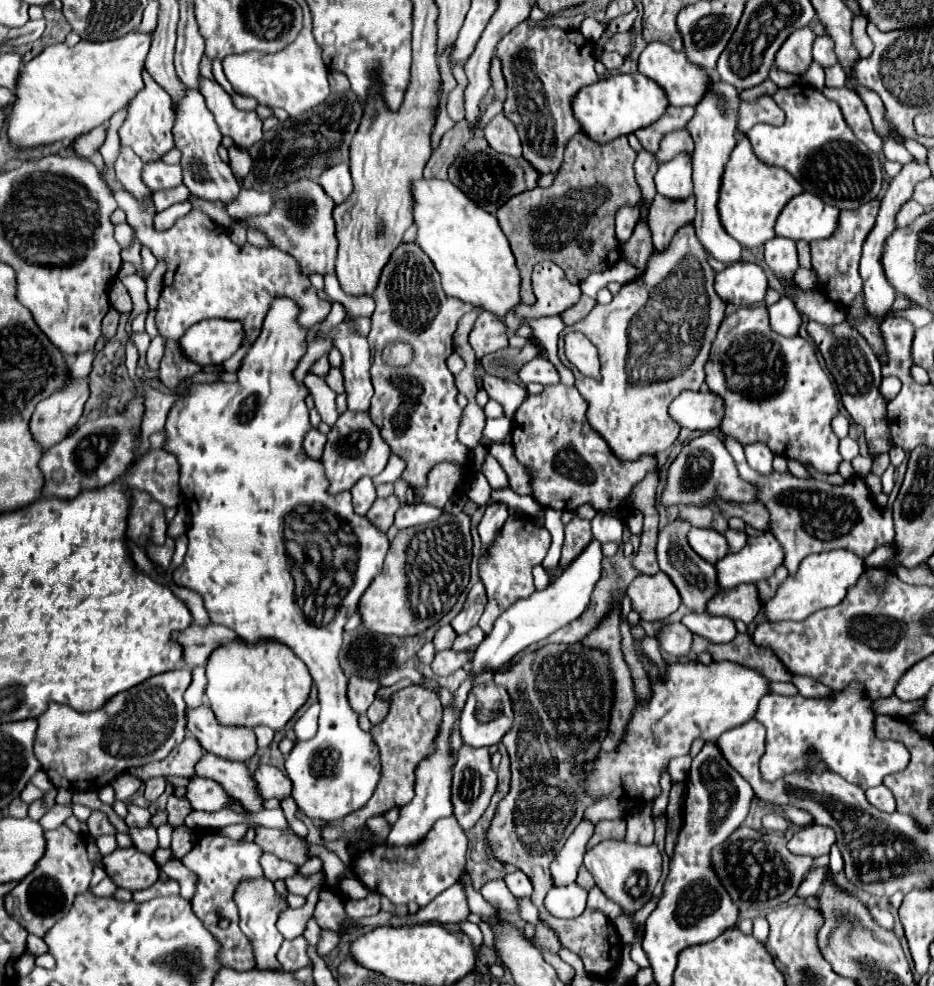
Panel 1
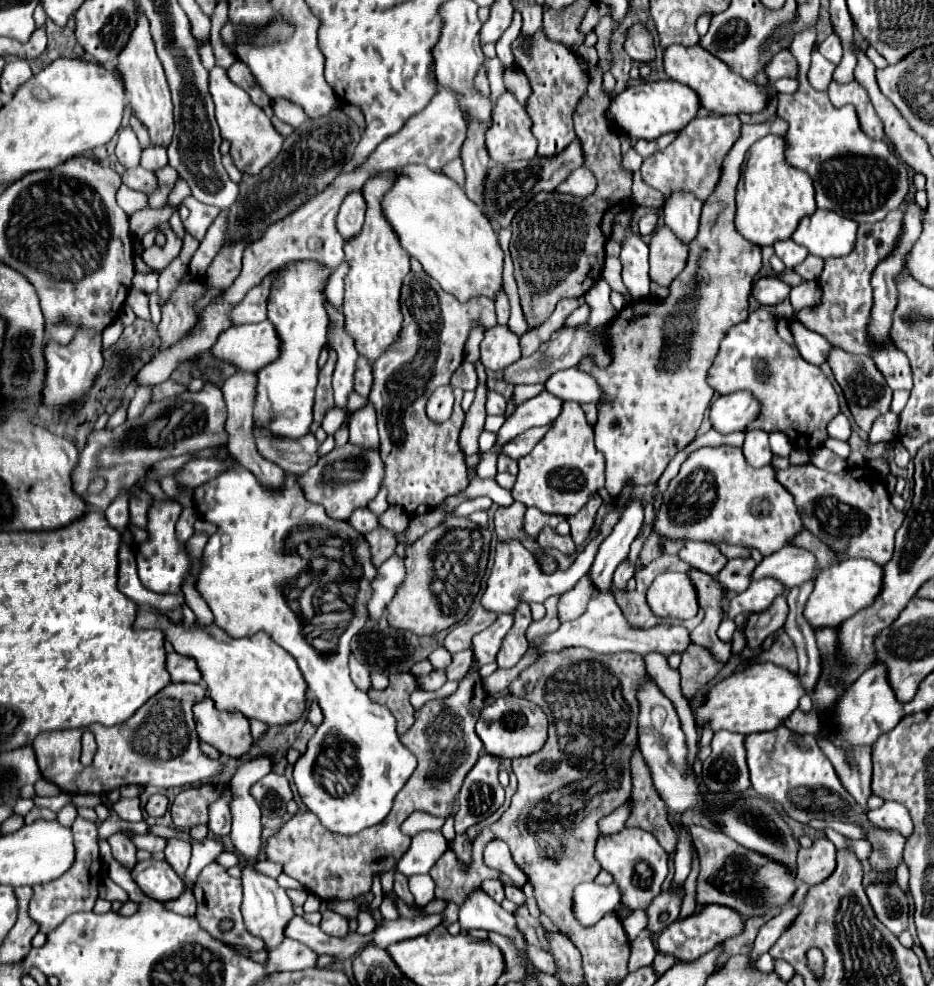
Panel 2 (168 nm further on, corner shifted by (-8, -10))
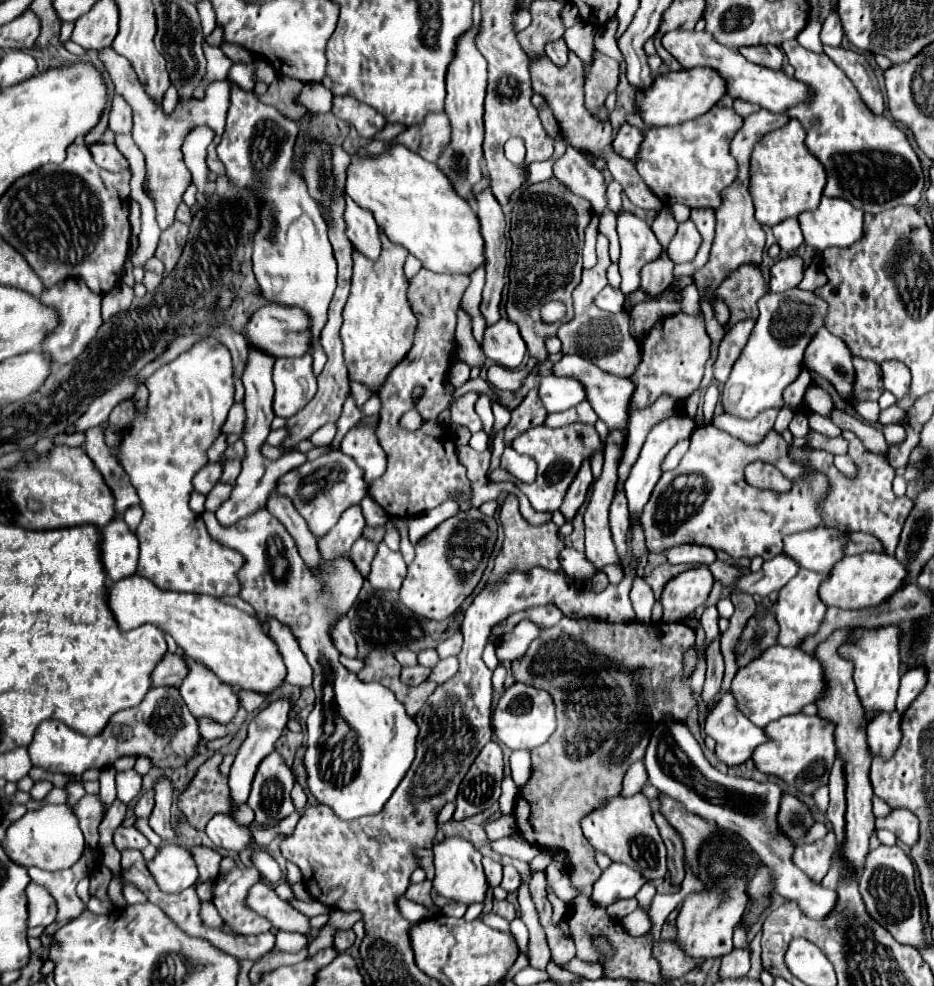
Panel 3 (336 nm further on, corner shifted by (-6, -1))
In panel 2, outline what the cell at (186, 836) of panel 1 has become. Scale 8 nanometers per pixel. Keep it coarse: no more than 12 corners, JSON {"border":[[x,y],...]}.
{"border":[[161,836],[131,838],[139,850],[163,852],[167,838]]}

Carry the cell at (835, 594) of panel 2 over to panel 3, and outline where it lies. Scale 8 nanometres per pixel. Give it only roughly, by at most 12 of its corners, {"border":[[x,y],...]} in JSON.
{"border":[[887,553],[843,557],[819,593],[863,609],[905,587],[907,567]]}

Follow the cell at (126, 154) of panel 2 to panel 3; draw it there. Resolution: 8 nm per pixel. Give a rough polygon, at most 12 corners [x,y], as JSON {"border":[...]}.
{"border":[[115,95],[109,111],[113,133],[131,133],[131,109]]}

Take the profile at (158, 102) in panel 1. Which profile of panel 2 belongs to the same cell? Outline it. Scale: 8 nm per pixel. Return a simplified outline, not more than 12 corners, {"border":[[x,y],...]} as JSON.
{"border":[[139,12],[117,70],[151,144],[175,128],[171,92]]}

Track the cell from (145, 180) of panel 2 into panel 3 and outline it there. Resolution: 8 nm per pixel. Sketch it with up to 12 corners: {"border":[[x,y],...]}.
{"border":[[93,143],[93,161],[121,171],[127,159],[113,143]]}

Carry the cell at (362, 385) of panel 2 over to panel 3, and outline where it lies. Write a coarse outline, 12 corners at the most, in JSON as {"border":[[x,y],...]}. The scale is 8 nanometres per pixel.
{"border":[[351,383],[351,397],[361,409],[371,391],[361,383]]}

